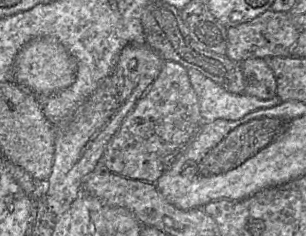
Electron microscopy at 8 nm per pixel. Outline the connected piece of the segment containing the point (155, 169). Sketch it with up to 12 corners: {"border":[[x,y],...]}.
{"border":[[164,61],[100,164],[155,183],[202,125],[188,70]]}

